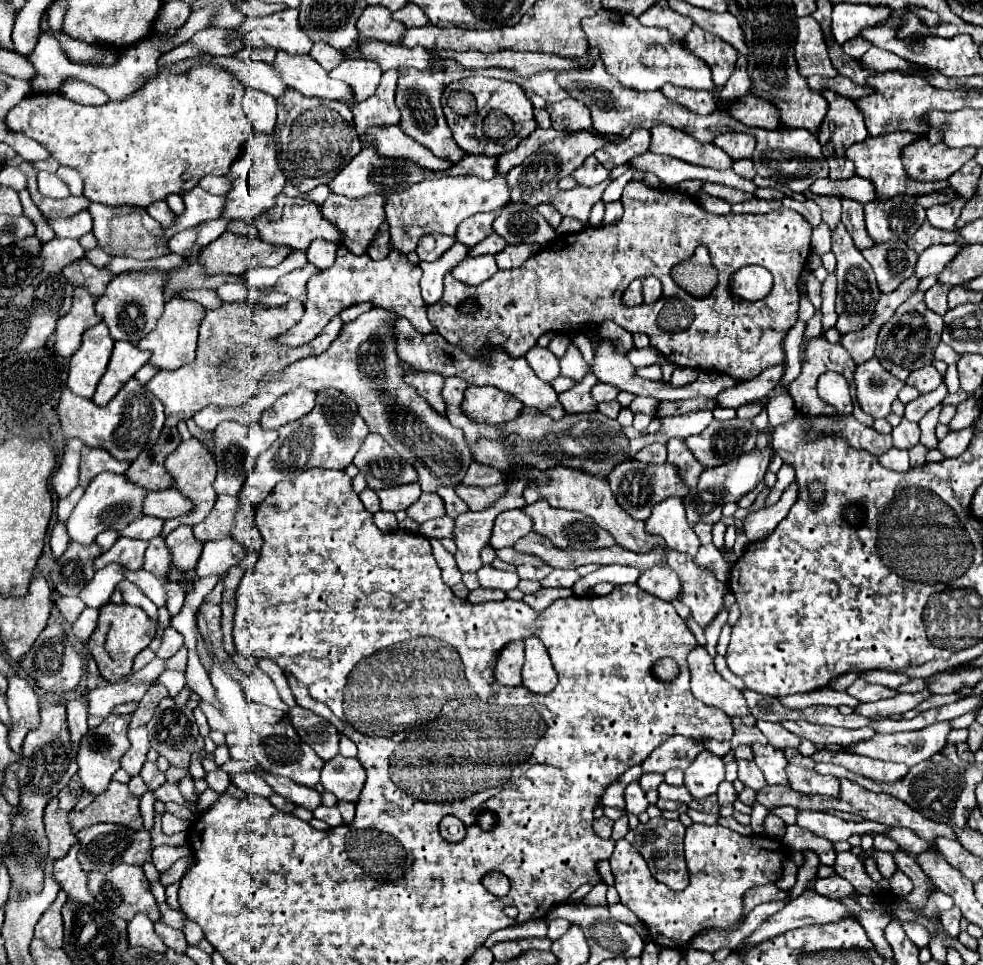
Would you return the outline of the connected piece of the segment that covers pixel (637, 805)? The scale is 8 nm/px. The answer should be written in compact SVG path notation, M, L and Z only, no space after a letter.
M629 784L627 792L625 792L625 810L631 812L631 814L641 814L641 812L647 810L647 806L649 806L649 802L647 802L641 786Z

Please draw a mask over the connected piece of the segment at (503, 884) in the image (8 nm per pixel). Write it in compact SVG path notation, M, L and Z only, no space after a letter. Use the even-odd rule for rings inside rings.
M489 872L483 876L483 886L497 897L503 897L510 890L510 882L507 876L503 876L501 872Z

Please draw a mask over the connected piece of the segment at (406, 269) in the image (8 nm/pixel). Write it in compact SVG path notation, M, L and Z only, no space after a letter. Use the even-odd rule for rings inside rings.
M339 246L335 264L311 276L311 280L307 282L305 314L301 322L295 324L287 334L283 334L279 342L287 346L299 346L311 342L333 316L337 316L341 310L357 302L371 302L373 306L393 310L397 316L407 318L419 332L435 332L425 314L427 304L421 298L419 278L421 278L421 268L411 264L405 254L389 254L387 258L375 262L367 254L355 256L345 246Z

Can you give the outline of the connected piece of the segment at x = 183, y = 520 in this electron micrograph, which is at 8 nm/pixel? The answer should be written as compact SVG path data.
M191 438L191 440L187 440L187 442L181 442L181 444L177 446L177 450L167 456L165 468L167 468L167 472L169 472L171 478L173 478L173 488L179 490L183 496L187 496L187 498L193 502L193 508L191 508L191 512L187 512L187 514L183 514L183 516L165 520L165 526L163 526L163 530L161 530L161 538L167 538L167 534L173 532L173 530L175 530L177 526L181 526L181 524L185 524L185 526L195 526L195 524L203 522L203 520L209 516L209 512L211 512L211 508L213 508L213 504L215 504L215 500L217 500L217 492L215 492L215 488L213 488L215 474L217 474L217 464L215 464L213 456L207 452L207 448L205 448L197 438Z

